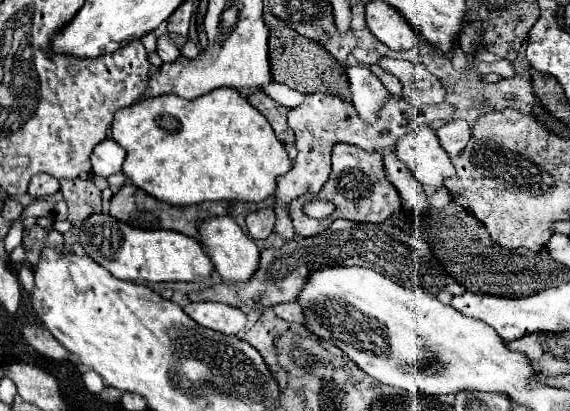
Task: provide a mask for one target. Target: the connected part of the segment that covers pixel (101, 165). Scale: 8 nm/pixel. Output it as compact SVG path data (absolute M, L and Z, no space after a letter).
M103 140L95 146L95 152L91 154L91 164L93 164L93 172L97 176L109 178L111 174L121 172L121 164L125 160L125 152L119 144L115 144L115 140Z

